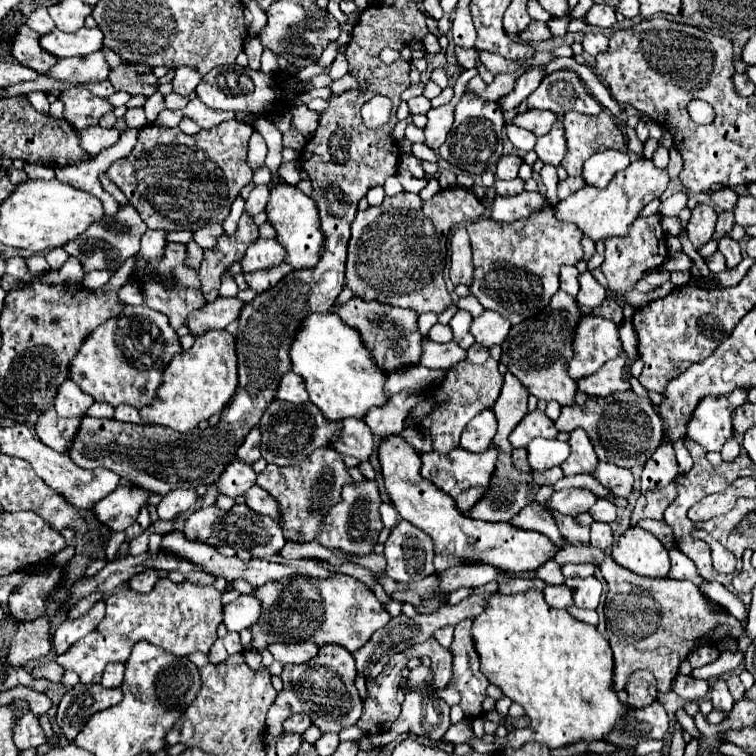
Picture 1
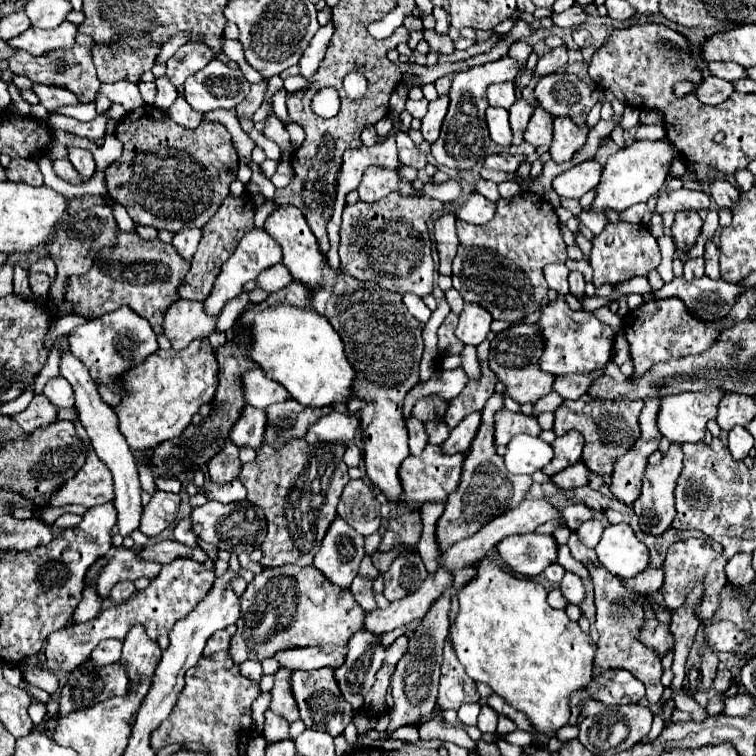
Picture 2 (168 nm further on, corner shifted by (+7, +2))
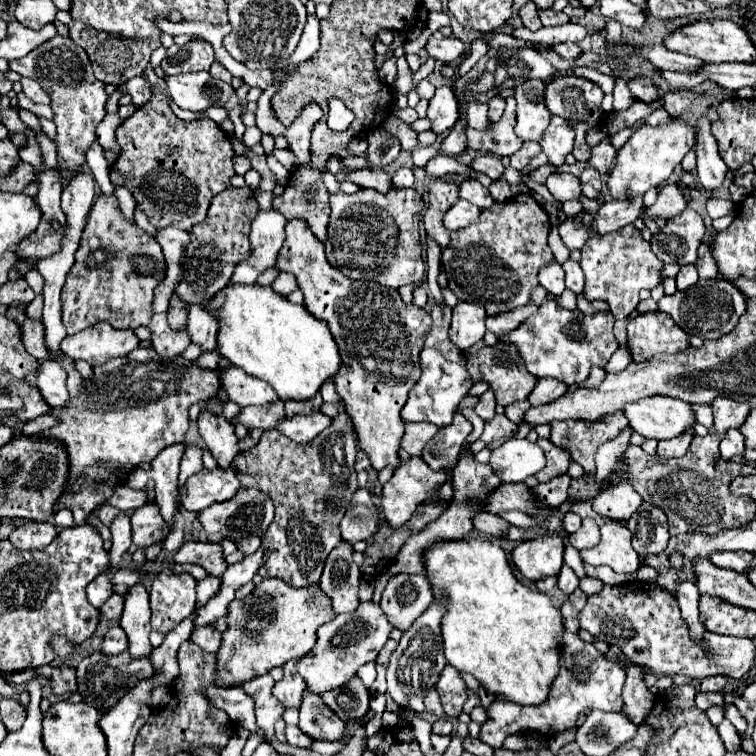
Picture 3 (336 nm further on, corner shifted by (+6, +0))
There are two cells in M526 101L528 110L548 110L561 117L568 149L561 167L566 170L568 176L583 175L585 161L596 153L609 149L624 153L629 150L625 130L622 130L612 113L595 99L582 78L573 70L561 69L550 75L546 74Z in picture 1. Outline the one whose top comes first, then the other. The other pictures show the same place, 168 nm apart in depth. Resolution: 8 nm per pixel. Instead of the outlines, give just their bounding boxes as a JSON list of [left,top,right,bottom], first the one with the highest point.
[[526,69,603,118],[561,108,629,176]]

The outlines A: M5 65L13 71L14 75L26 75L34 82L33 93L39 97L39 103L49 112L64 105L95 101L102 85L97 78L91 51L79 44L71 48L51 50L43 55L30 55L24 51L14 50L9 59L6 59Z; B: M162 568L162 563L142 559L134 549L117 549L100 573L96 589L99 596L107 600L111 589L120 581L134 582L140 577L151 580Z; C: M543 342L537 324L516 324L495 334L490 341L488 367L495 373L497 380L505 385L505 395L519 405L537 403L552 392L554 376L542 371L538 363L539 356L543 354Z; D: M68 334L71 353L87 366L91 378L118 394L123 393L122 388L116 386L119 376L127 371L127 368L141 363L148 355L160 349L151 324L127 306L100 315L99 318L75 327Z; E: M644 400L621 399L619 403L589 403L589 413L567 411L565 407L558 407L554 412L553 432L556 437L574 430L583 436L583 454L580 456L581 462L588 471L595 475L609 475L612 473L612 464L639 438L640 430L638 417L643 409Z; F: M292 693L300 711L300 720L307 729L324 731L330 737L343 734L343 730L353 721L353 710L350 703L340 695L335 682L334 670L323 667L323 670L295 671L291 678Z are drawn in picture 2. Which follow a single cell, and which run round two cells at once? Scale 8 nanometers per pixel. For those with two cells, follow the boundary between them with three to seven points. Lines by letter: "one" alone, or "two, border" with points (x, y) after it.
A: two, border (34, 83), (40, 82), (66, 88), (75, 95), (78, 102)
B: one
C: one
D: one
E: one
F: one

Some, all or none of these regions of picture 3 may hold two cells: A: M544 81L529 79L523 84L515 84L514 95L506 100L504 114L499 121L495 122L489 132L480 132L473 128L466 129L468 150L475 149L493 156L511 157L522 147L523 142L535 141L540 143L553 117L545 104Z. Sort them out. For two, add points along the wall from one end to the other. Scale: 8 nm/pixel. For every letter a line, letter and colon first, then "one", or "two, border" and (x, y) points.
A: two, border (513, 96), (516, 102), (513, 131), (523, 141)

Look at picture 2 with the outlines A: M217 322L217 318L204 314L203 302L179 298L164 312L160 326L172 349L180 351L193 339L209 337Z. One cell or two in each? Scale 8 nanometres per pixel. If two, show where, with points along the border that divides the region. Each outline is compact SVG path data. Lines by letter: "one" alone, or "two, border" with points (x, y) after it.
A: one

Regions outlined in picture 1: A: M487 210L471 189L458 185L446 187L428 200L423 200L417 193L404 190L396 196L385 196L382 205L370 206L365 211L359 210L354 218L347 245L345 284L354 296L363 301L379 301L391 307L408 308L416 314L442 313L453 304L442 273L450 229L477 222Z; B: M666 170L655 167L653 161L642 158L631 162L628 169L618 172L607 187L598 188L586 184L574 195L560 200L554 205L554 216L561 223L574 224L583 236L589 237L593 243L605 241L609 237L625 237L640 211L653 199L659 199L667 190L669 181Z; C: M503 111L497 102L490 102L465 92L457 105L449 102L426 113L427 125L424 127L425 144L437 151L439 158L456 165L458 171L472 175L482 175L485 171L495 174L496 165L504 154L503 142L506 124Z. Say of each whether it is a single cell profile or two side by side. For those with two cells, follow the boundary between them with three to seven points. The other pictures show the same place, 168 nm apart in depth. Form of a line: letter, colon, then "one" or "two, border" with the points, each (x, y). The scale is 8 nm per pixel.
A: one
B: one
C: two, border (455, 106), (452, 114), (451, 129), (437, 150)

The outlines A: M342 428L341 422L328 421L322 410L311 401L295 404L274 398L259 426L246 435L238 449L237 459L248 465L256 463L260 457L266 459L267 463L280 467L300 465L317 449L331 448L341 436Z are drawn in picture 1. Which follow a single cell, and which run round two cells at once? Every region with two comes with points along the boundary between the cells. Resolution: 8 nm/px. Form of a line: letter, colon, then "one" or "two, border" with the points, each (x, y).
A: two, border (259, 426), (260, 441), (261, 456)

